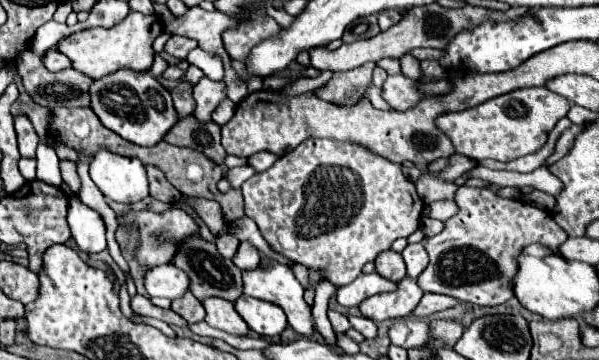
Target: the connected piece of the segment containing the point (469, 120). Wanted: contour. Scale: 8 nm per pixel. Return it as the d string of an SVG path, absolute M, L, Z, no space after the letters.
M525 88L491 98L465 112L443 114L437 118L437 126L453 140L459 154L477 162L485 158L509 162L537 152L547 142L547 136L555 124L567 116L569 108L571 104L565 98L549 92L547 88Z

